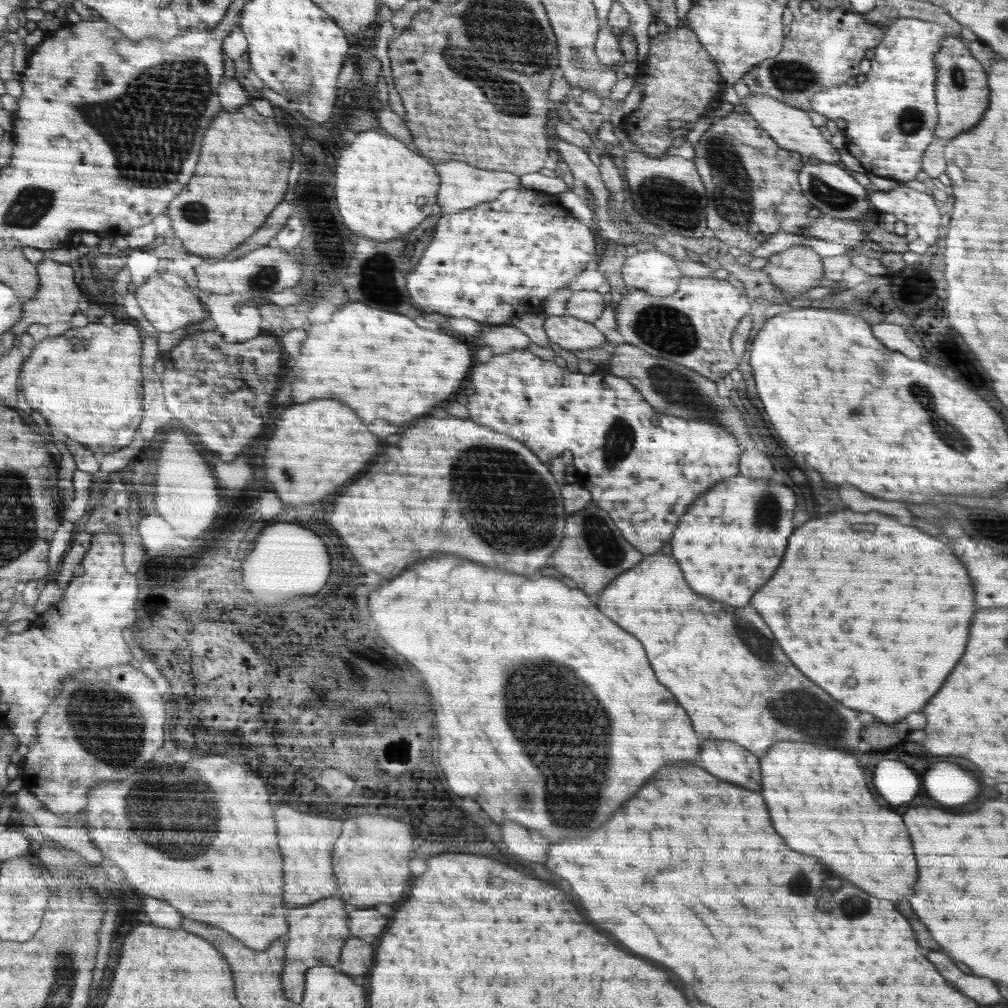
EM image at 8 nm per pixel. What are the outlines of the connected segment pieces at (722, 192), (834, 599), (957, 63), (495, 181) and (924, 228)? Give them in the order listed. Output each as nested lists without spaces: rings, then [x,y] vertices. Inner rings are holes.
[[[730,112],[724,119],[718,118],[710,126],[698,143],[694,145],[693,160],[707,189],[707,228],[714,231],[715,237],[729,246],[750,250],[758,248],[775,232],[801,234],[810,227],[820,212],[804,196],[801,184],[798,184],[798,172],[802,168],[802,155],[799,152],[782,148],[746,113]]]
[[[844,510],[826,518],[810,520],[800,528],[796,528],[796,536],[792,536],[792,548],[788,548],[788,556],[784,556],[784,568],[780,568],[780,572],[776,572],[776,576],[772,576],[772,580],[768,580],[768,584],[764,584],[760,592],[756,592],[756,600],[752,600],[752,608],[756,608],[756,612],[760,612],[764,620],[768,620],[768,624],[772,624],[772,632],[776,632],[776,640],[780,640],[780,644],[784,644],[784,652],[788,652],[788,656],[792,656],[792,660],[800,664],[800,672],[804,672],[804,676],[812,676],[812,680],[816,680],[820,688],[832,692],[832,696],[836,696],[836,700],[840,700],[842,704],[848,704],[848,708],[868,712],[872,716],[878,716],[882,722],[890,724],[906,718],[910,712],[918,712],[920,708],[924,708],[926,702],[940,690],[940,686],[944,684],[944,680],[948,678],[948,674],[964,654],[970,620],[974,616],[974,586],[964,566],[965,564],[954,556],[952,546],[942,542],[940,538],[928,536],[914,526],[904,526],[896,522],[892,516],[884,516],[880,512],[858,514],[858,512]],[[868,518],[880,520],[870,532],[864,530],[864,522],[860,522]]]
[[[947,38],[941,42],[941,50],[933,56],[937,68],[936,100],[939,114],[938,124],[935,128],[935,138],[940,140],[952,140],[954,136],[974,128],[986,108],[988,108],[988,78],[982,68],[982,64],[970,56],[968,48],[962,46],[958,38]]]
[[[452,159],[448,162],[437,164],[436,168],[439,170],[441,178],[438,200],[443,214],[456,214],[457,212],[474,208],[478,204],[498,199],[498,196],[504,190],[521,188],[521,176],[511,172],[484,170]]]
[[[902,185],[890,191],[869,192],[868,202],[876,211],[894,214],[897,220],[912,226],[929,245],[942,242],[941,214],[930,191],[919,192]]]

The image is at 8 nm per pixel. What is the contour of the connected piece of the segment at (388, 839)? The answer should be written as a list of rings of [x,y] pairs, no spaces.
[[[364,816],[364,820],[346,820],[344,836],[340,836],[340,844],[336,844],[336,876],[340,876],[340,898],[354,906],[394,904],[402,900],[412,884],[412,874],[408,868],[408,862],[414,856],[412,844],[410,828],[400,824],[400,820],[388,820],[388,816]]]

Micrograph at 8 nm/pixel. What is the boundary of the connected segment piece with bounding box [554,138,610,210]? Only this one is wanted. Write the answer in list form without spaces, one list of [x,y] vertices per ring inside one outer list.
[[[560,138],[554,140],[556,158],[566,162],[574,176],[586,184],[587,190],[593,194],[597,209],[607,209],[610,204],[609,192],[600,176],[599,167],[588,158],[588,153]]]

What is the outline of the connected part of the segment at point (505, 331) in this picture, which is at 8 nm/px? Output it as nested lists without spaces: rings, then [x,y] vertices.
[[[512,324],[506,325],[482,325],[482,333],[479,335],[478,344],[490,346],[495,354],[506,354],[515,350],[527,350],[532,343],[527,333],[516,328]]]

